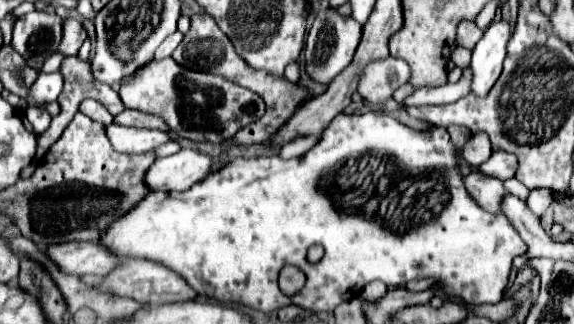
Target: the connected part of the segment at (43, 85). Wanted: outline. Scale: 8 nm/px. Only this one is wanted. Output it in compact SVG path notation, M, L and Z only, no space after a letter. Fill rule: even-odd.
M60 71L54 73L38 73L38 79L34 81L34 85L30 87L30 105L32 103L48 103L48 101L56 101L58 95L62 93L62 85L64 85L64 77Z

